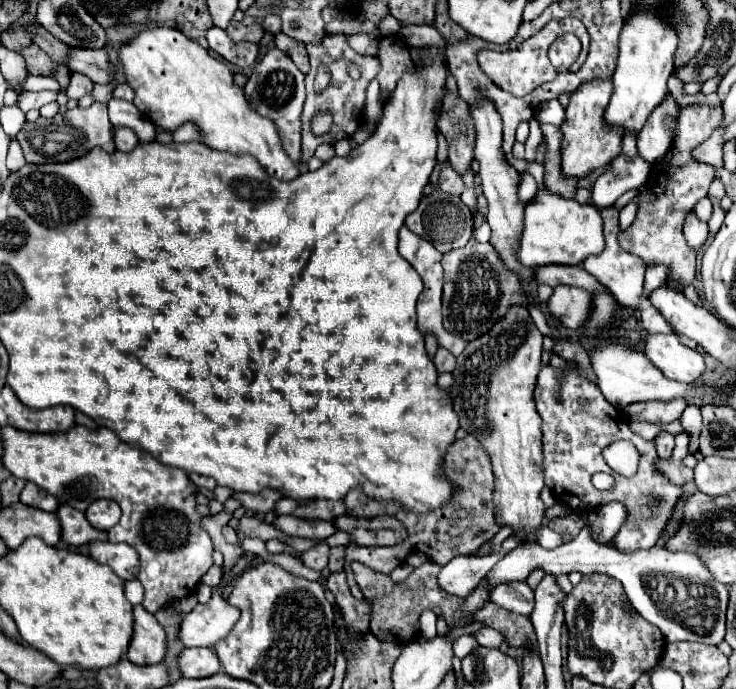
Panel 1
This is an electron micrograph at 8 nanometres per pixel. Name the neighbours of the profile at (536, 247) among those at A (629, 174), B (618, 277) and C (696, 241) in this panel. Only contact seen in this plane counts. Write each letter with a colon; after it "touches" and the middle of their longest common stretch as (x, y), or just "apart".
A: touches (595, 205)
B: touches (603, 239)
C: apart

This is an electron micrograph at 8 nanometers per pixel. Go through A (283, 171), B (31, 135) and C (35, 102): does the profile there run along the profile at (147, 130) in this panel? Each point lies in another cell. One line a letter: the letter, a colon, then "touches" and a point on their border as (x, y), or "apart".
A: touches (144, 114)
B: touches (108, 117)
C: apart

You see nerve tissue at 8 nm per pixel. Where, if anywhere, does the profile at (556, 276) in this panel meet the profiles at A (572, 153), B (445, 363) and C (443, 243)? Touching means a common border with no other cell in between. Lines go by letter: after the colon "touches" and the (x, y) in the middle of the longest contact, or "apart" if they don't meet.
A: apart
B: apart
C: apart

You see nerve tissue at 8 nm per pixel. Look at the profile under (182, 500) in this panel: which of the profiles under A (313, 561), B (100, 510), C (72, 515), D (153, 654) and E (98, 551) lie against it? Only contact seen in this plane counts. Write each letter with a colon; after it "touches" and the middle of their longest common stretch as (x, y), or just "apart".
A: apart
B: touches (110, 500)
C: touches (71, 506)
D: touches (146, 609)
E: touches (134, 550)

